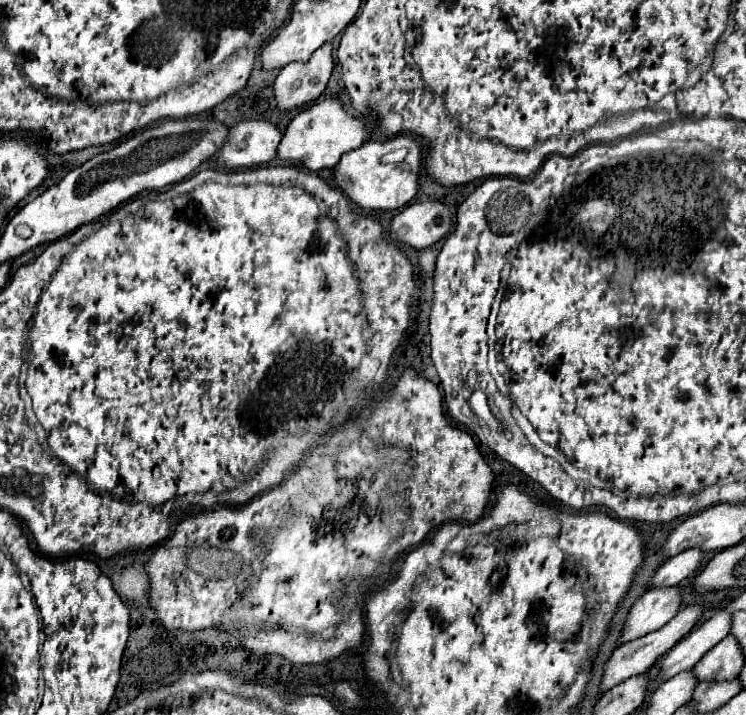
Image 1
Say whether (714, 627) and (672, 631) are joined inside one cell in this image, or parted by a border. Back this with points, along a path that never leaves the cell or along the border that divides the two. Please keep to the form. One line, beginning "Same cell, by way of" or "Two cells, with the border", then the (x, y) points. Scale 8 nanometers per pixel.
Two cells, with the border (656, 666), (657, 662), (696, 626)

